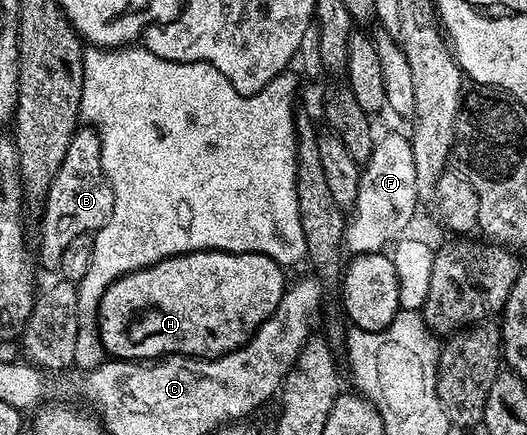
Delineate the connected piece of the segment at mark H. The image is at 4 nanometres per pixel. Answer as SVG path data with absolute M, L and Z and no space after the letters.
M187 252L184 256L171 256L165 260L159 260L156 264L151 264L149 268L131 272L115 280L105 290L100 299L98 324L103 329L103 339L109 345L116 343L124 344L125 353L123 355L128 358L159 358L169 354L197 358L224 356L247 344L248 340L259 330L262 324L274 314L275 308L284 296L286 289L284 272L285 269L281 265L274 263L270 257L263 256L261 252Z

